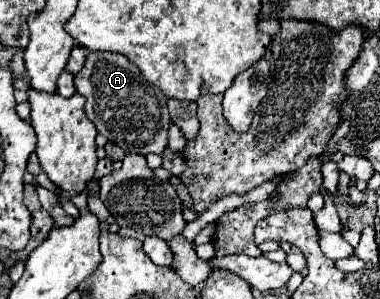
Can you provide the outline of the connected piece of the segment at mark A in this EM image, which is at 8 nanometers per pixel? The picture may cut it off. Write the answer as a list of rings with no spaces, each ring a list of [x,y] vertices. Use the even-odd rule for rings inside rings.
[[[88,52],[86,56],[86,64],[84,68],[76,74],[76,92],[82,94],[86,98],[86,116],[94,122],[96,130],[106,136],[110,142],[118,144],[126,154],[136,152],[136,154],[162,154],[168,140],[166,140],[166,132],[170,126],[170,114],[168,114],[168,98],[152,84],[148,82],[140,68],[136,64],[132,64],[126,56],[116,54],[116,52]]]

